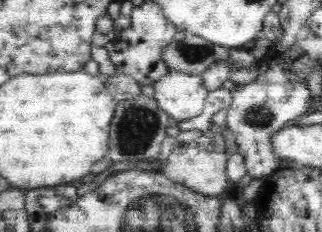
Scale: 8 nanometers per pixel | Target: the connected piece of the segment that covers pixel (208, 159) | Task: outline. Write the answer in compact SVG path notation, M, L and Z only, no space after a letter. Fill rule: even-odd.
M195 142L178 145L168 157L161 173L169 180L188 188L191 192L202 194L206 197L219 196L229 184L226 168L229 157L222 149L212 152L200 150Z

